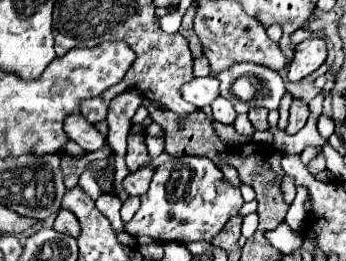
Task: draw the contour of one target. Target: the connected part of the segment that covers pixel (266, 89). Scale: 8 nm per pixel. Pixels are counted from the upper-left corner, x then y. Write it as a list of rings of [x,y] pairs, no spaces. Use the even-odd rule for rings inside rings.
[[[233,64],[229,70],[217,74],[221,82],[221,94],[229,98],[239,114],[247,114],[251,108],[267,108],[277,110],[281,104],[281,98],[285,96],[285,84],[278,72],[259,66],[259,64]],[[241,76],[249,76],[249,82],[253,84],[253,98],[249,102],[237,98],[231,90],[233,82]]]

